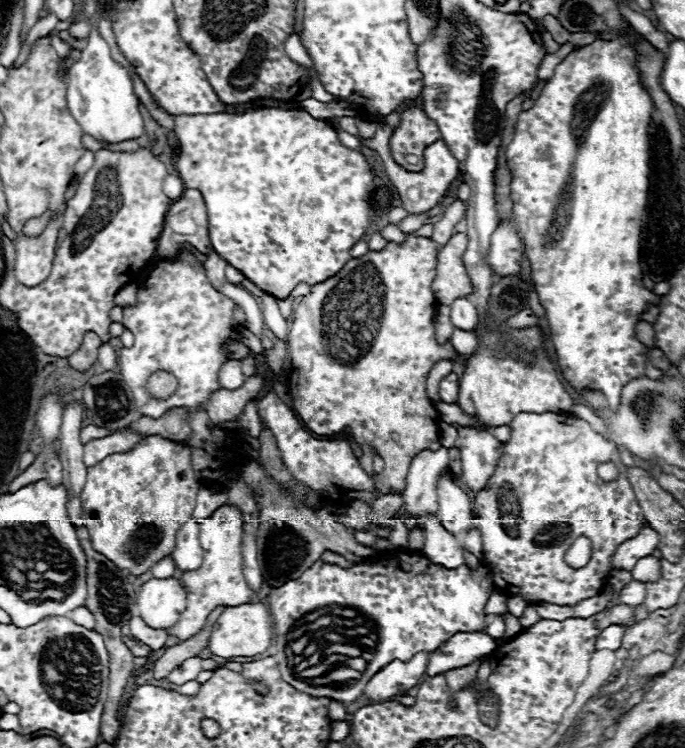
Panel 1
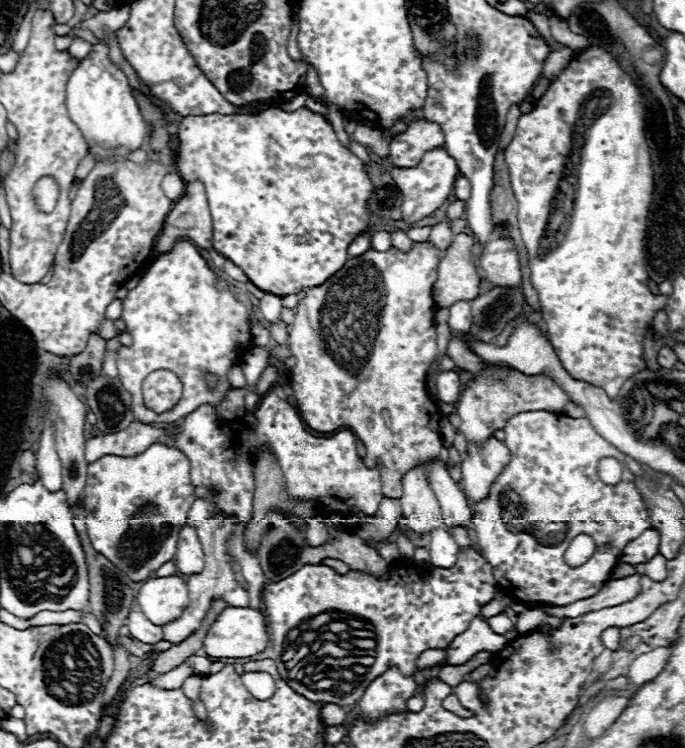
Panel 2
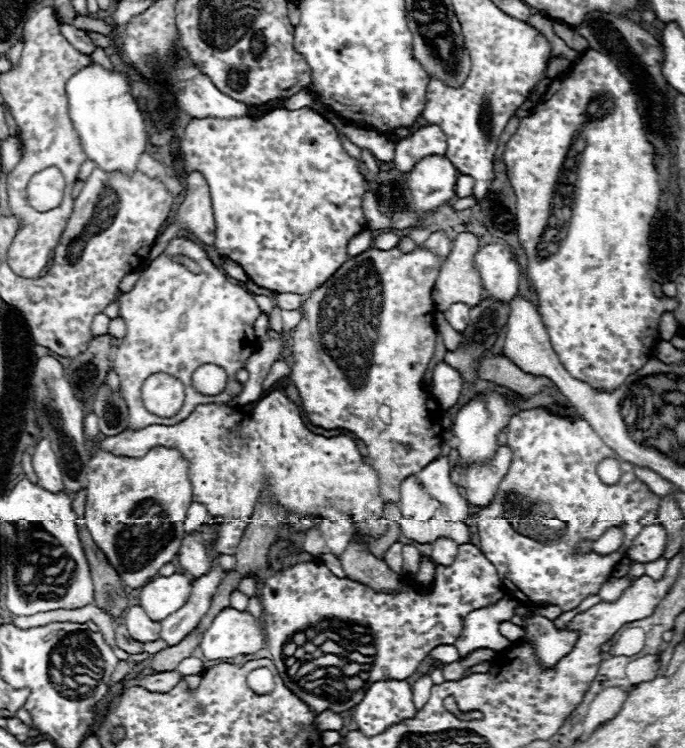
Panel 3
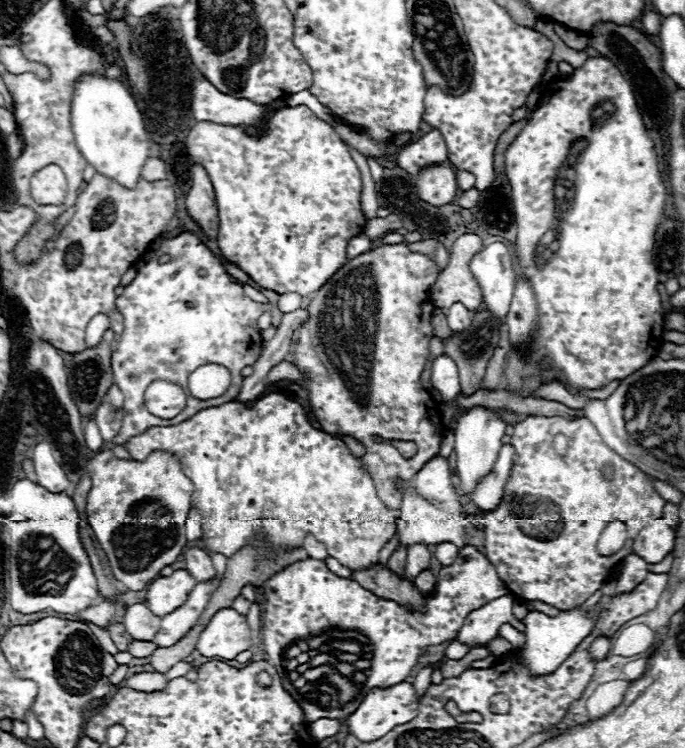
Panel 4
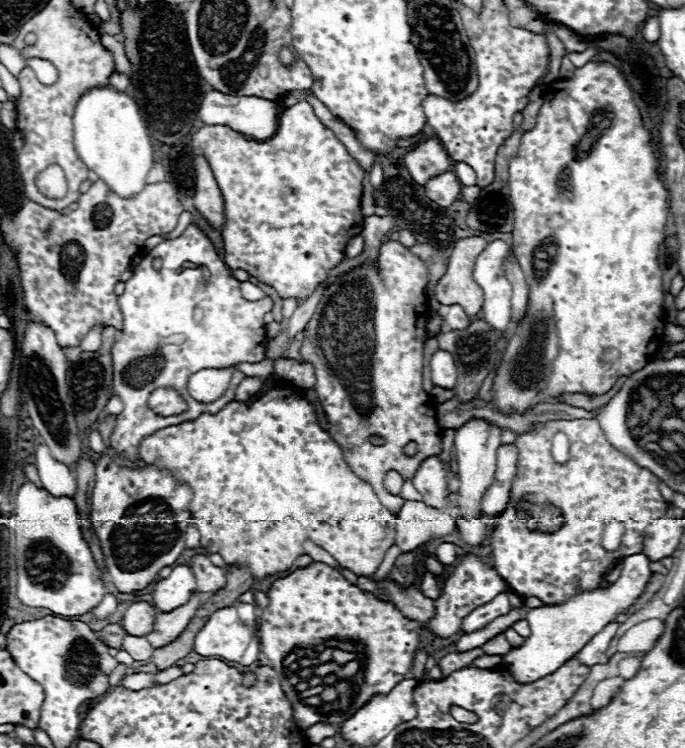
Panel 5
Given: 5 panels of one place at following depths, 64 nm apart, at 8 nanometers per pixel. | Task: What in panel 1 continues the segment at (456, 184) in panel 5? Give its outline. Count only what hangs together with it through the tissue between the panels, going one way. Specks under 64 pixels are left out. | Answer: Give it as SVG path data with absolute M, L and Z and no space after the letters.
M380 126L376 136L372 140L362 140L362 144L376 150L380 154L380 158L384 160L386 172L388 172L392 184L396 186L396 190L398 190L398 194L402 198L402 208L408 214L422 214L422 212L432 210L444 198L450 184L460 176L458 160L450 154L450 150L446 148L446 144L442 140L430 144L424 150L424 168L420 172L416 172L416 174L414 172L396 172L396 162L392 160L392 154L390 154L390 126Z

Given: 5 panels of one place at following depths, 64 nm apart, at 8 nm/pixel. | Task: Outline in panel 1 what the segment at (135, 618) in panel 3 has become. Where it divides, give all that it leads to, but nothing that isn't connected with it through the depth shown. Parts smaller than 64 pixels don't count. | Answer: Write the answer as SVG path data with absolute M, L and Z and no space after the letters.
M132 616L130 622L128 622L128 626L130 626L132 636L134 636L136 640L144 642L146 646L150 646L152 650L160 650L160 648L164 646L166 638L168 638L166 630L156 630L156 628L148 626L140 616Z

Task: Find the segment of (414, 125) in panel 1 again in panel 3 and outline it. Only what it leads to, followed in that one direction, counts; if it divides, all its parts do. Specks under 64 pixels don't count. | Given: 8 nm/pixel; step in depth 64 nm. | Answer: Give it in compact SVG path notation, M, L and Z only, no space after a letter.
M438 126L418 128L410 138L396 142L394 164L400 172L412 170L426 156L444 156L446 136Z

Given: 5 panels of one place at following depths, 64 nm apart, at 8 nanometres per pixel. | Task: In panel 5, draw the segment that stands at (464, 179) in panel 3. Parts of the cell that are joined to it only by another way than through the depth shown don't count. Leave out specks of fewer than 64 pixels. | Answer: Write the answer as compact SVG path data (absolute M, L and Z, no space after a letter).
M454 162L452 164L452 172L458 176L462 186L474 186L476 184L476 174L466 162Z

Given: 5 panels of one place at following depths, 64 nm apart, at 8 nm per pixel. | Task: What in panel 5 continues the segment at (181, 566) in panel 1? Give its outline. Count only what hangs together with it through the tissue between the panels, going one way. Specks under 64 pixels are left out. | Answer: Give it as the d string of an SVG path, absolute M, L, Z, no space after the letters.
M194 556L192 570L196 574L198 590L206 594L216 594L220 588L226 586L226 570L216 568L208 556Z

